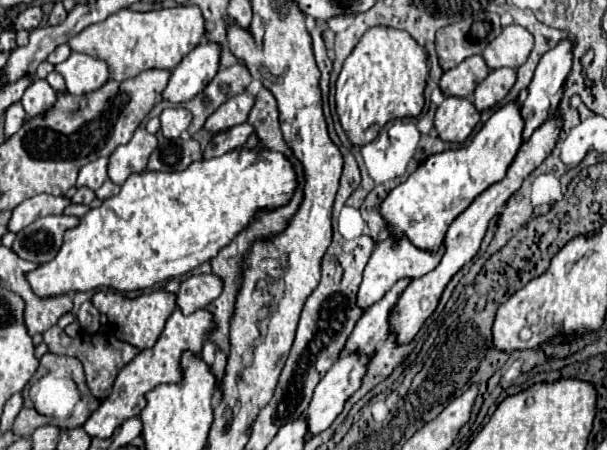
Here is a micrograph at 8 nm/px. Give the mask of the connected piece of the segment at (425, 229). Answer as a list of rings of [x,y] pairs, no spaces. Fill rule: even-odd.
[[[511,102],[497,110],[467,146],[429,156],[403,184],[393,188],[381,202],[381,216],[391,230],[391,236],[395,240],[407,238],[421,250],[437,252],[451,222],[465,208],[469,208],[469,204],[481,192],[505,178],[507,168],[521,148],[521,132],[523,122],[519,108],[515,102]]]

